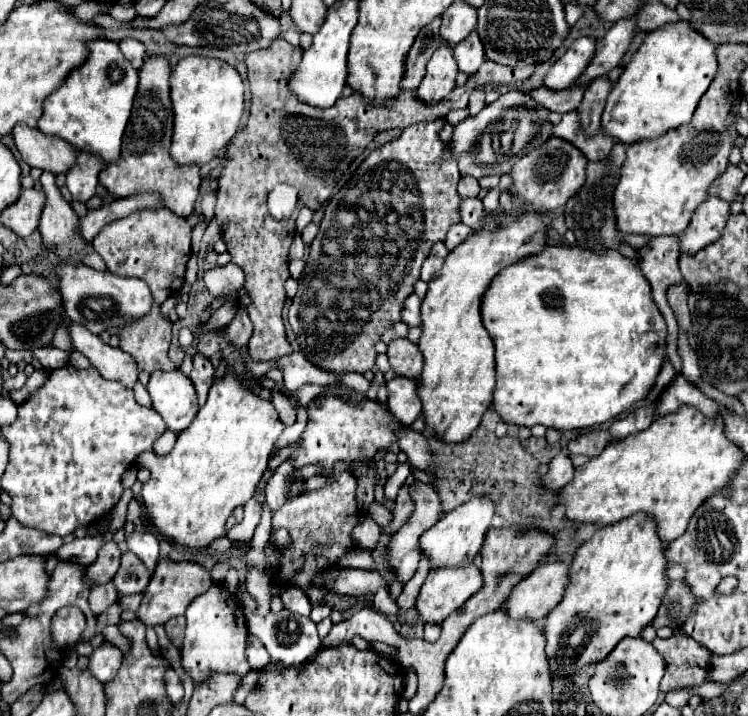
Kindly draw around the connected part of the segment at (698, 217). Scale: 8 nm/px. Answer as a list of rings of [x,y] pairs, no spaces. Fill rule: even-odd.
[[[708,196],[694,212],[690,226],[680,234],[680,248],[686,254],[694,254],[710,242],[718,240],[726,228],[726,220],[730,216],[730,202]]]

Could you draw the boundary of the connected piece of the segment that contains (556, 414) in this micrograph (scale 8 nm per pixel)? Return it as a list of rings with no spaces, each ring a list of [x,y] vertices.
[[[548,244],[540,254],[528,256],[520,260],[518,264],[508,266],[492,280],[490,292],[486,292],[482,298],[482,322],[486,330],[490,332],[496,346],[496,390],[494,390],[492,408],[508,424],[518,424],[518,426],[528,426],[528,428],[532,428],[534,424],[544,424],[546,428],[574,430],[574,428],[590,428],[596,424],[612,422],[616,420],[618,414],[622,414],[630,406],[644,402],[648,398],[666,362],[668,330],[666,330],[664,316],[660,314],[652,298],[652,286],[648,278],[642,274],[640,264],[632,258],[622,256],[618,250],[596,250],[596,248]]]

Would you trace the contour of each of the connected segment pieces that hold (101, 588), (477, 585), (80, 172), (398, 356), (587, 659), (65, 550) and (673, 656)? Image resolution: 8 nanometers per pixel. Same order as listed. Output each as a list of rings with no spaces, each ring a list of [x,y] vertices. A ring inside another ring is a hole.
[[[106,582],[106,584],[98,584],[98,586],[92,588],[88,602],[90,602],[92,612],[98,616],[98,614],[102,614],[112,602],[116,602],[116,598],[118,598],[118,592],[116,592],[116,588],[114,588],[114,582]]]
[[[468,564],[468,566],[444,566],[444,568],[436,568],[428,574],[426,582],[420,588],[418,600],[416,600],[416,608],[418,608],[418,620],[420,622],[436,622],[442,624],[444,618],[458,610],[472,594],[476,594],[482,588],[482,572],[480,568],[476,568],[476,564]]]
[[[82,152],[78,156],[78,164],[66,172],[66,188],[72,194],[72,202],[86,204],[96,194],[98,184],[98,172],[106,164],[98,160],[98,156],[90,156],[90,152]]]
[[[408,338],[392,340],[388,344],[388,358],[390,358],[392,370],[398,376],[406,376],[406,378],[414,378],[416,380],[422,374],[424,356],[418,350],[418,346],[414,342],[410,342]]]
[[[646,512],[604,526],[584,542],[570,566],[566,596],[548,614],[544,626],[548,658],[570,656],[582,664],[600,662],[624,636],[640,636],[652,624],[668,590],[666,548],[658,538],[654,518]]]
[[[86,536],[86,538],[74,538],[70,544],[64,544],[56,550],[60,560],[74,560],[78,564],[90,564],[90,560],[96,560],[98,550],[104,546],[104,536]]]
[[[676,628],[674,634],[666,640],[656,638],[652,646],[668,662],[666,674],[660,684],[660,690],[664,694],[708,682],[712,654],[708,648],[702,648],[702,644],[698,644],[694,638],[686,636],[682,628]]]

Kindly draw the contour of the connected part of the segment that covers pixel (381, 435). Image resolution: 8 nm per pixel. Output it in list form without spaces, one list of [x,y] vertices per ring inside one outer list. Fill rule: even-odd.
[[[324,394],[310,402],[310,418],[302,434],[302,446],[292,454],[292,460],[296,468],[320,464],[322,474],[328,474],[336,462],[346,462],[352,470],[354,460],[366,462],[366,458],[372,458],[376,450],[388,450],[394,442],[398,442],[400,428],[406,426],[398,422],[388,406],[376,400],[366,400],[362,406],[350,406],[338,396]]]

